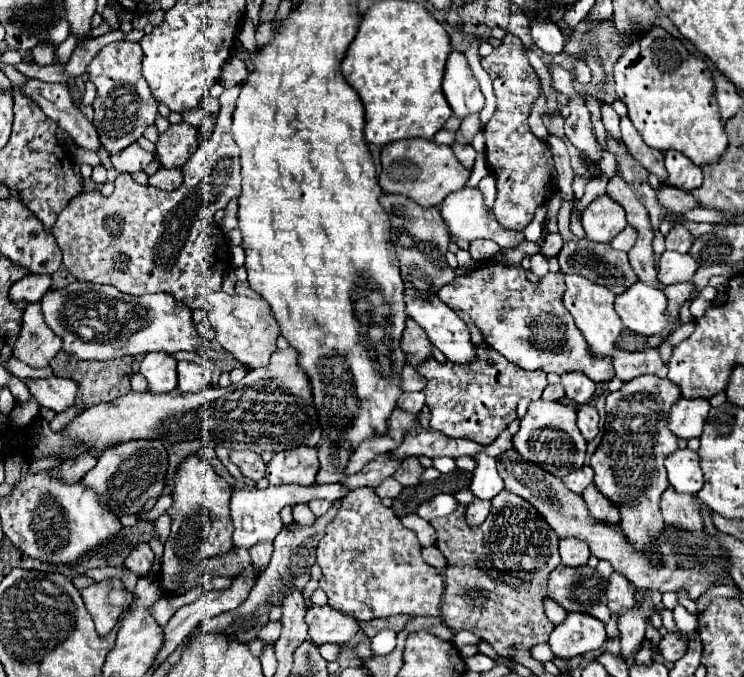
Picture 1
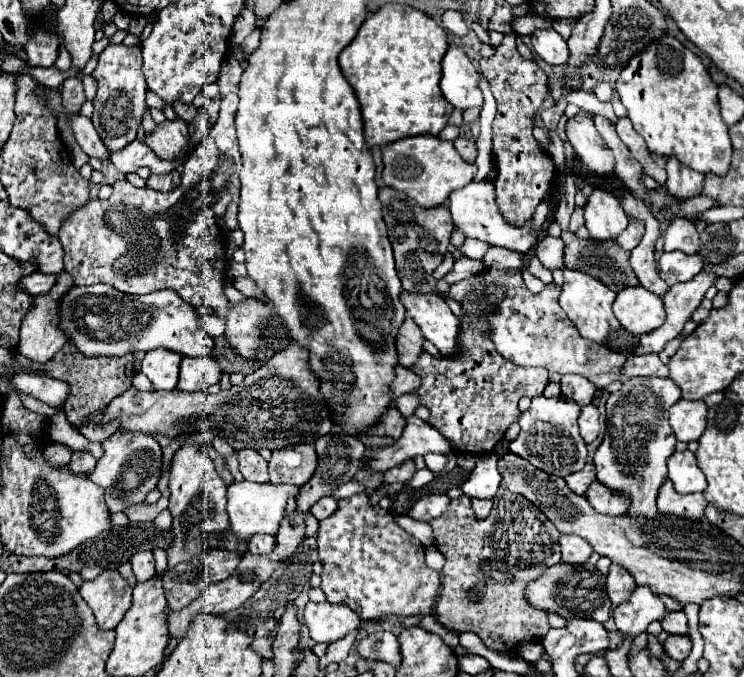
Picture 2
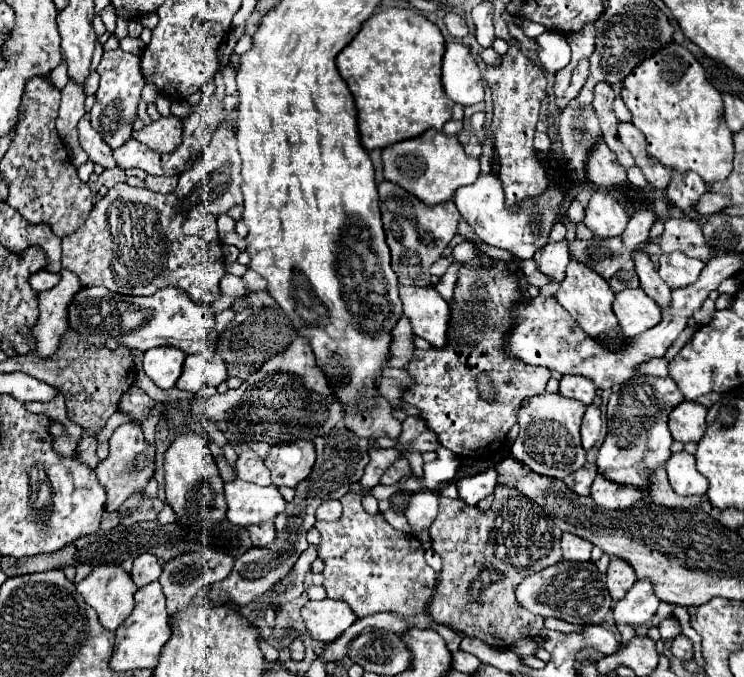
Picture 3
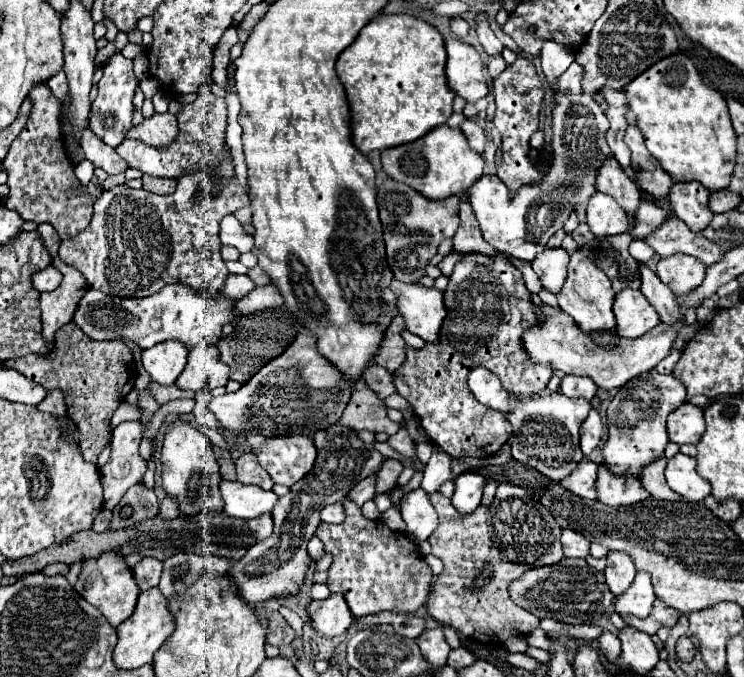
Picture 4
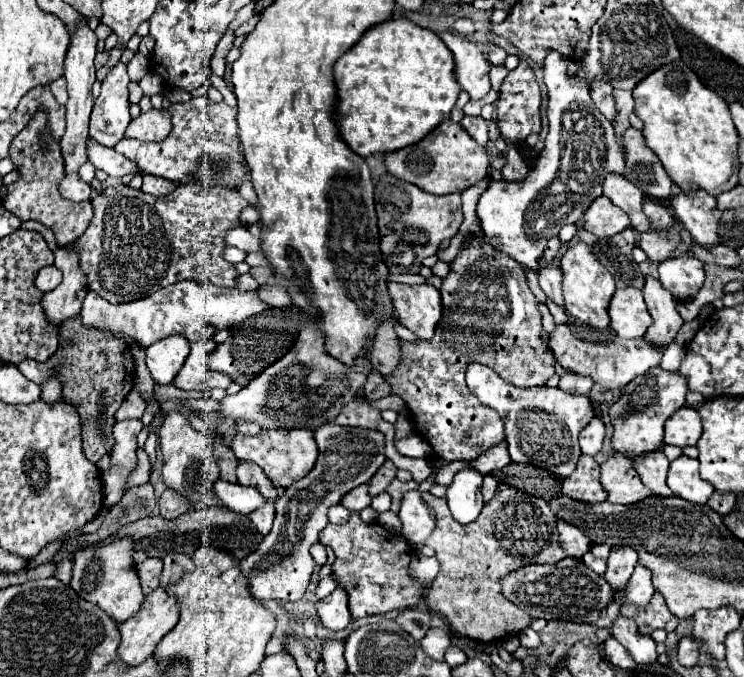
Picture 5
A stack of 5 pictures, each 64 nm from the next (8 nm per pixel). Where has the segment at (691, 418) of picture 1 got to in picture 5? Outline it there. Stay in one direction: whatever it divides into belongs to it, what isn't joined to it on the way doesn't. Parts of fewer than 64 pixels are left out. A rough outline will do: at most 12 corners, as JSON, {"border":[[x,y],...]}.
{"border":[[682,406],[666,420],[664,442],[696,446],[702,420],[696,408]]}

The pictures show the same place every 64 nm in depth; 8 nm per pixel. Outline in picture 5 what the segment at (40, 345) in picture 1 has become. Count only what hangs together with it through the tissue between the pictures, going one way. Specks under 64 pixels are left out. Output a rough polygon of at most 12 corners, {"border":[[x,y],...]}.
{"border":[[40,222],[20,228],[42,234],[64,274],[62,284],[42,296],[46,320],[60,326],[80,314],[88,292],[74,250],[57,247]]}

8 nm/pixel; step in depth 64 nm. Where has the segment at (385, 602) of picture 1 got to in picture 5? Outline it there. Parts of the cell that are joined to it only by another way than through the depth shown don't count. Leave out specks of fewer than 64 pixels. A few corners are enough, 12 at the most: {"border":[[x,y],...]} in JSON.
{"border":[[358,512],[328,524],[332,576],[354,620],[414,608],[402,534]]}

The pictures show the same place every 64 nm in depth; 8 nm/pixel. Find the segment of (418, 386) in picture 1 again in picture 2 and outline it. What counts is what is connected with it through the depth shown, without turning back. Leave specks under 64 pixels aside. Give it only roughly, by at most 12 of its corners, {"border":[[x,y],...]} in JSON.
{"border":[[396,368],[390,384],[394,398],[416,392],[420,378],[410,368]]}

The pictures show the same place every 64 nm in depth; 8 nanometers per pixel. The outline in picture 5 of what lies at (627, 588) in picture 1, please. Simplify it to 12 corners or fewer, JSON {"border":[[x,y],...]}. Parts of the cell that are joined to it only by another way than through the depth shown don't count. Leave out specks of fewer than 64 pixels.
{"border":[[612,546],[606,582],[614,592],[626,588],[638,562],[630,546]]}

